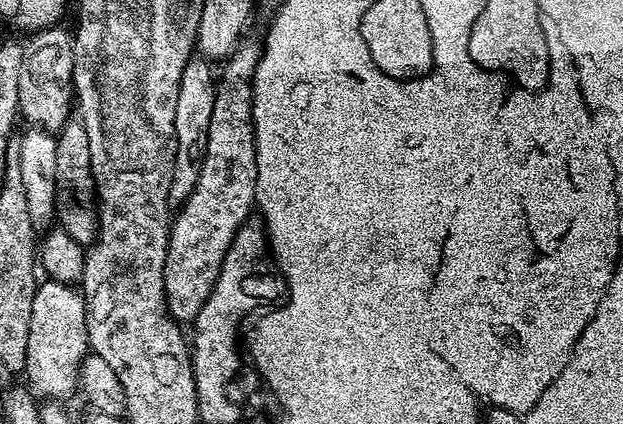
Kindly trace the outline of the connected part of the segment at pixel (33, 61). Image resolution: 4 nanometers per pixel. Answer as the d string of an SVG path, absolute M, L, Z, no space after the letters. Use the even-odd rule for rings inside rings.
M56 25L53 27L47 27L45 30L36 31L31 36L31 47L30 43L29 46L26 48L23 56L23 63L21 67L21 74L20 74L20 88L18 89L18 105L19 105L19 112L22 115L22 118L27 119L27 123L31 124L32 126L39 126L45 131L50 131L52 133L57 133L60 128L63 127L65 121L68 119L69 115L72 114L73 111L73 104L75 101L74 98L74 77L73 77L73 65L75 64L75 49L74 49L74 36L68 31L68 33L62 28L61 25Z

